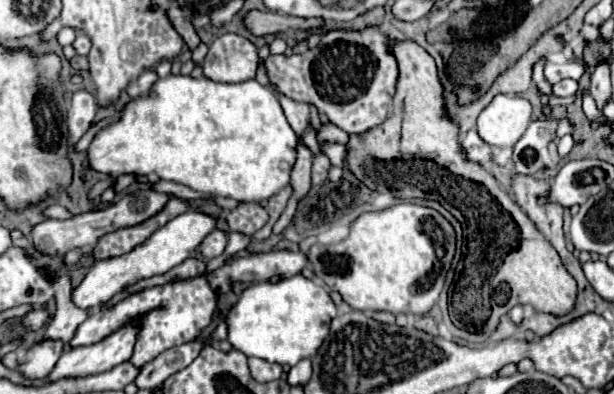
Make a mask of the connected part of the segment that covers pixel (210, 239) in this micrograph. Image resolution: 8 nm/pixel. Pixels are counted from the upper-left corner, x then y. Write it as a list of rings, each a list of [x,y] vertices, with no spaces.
[[[214,230],[206,236],[206,240],[200,244],[200,252],[204,254],[204,258],[212,260],[220,254],[224,254],[224,248],[228,244],[228,234],[222,230]]]

